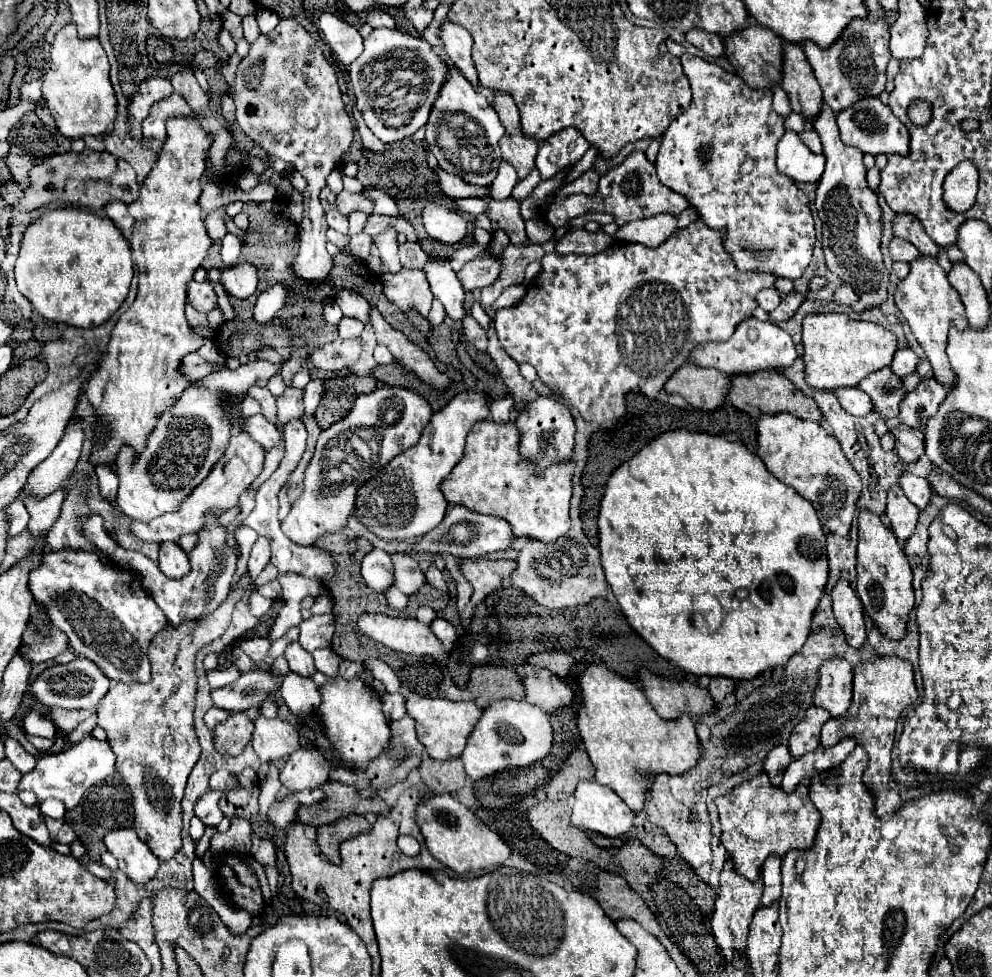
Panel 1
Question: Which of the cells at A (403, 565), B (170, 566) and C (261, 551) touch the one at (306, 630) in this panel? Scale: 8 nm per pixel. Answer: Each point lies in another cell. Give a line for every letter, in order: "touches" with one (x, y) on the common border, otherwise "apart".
A: apart
B: apart
C: apart

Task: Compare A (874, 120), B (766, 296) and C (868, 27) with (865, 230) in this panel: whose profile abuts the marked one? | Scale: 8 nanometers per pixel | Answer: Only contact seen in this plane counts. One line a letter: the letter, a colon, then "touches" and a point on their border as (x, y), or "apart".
A: touches (842, 141)
B: apart
C: touches (830, 109)

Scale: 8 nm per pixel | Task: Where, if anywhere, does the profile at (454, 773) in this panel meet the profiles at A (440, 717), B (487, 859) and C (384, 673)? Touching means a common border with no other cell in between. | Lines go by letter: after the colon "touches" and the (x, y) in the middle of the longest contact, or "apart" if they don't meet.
A: touches (440, 760)
B: touches (441, 793)
C: apart

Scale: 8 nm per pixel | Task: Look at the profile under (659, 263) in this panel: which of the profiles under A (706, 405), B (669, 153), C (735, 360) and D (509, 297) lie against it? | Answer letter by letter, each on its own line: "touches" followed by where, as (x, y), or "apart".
A: touches (671, 375)
B: touches (729, 254)
C: touches (719, 341)
D: touches (513, 305)

